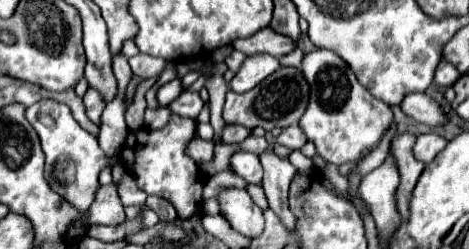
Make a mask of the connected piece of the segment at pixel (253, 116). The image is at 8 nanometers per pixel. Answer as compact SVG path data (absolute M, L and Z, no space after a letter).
M280 67L248 93L238 95L234 91L228 91L224 103L224 121L226 125L242 125L250 131L254 127L264 127L266 131L272 131L274 127L290 127L296 125L306 111L308 95L310 89L306 79L302 77L302 71L296 67Z

